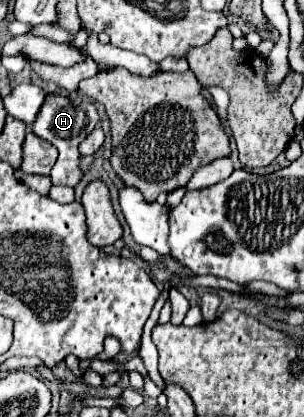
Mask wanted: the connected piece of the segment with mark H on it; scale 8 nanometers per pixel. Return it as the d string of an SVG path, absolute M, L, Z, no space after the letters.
M47 95L47 103L43 103L43 111L39 111L39 119L35 119L31 129L41 139L47 139L49 143L53 143L59 151L59 159L51 169L53 185L71 185L71 187L77 185L77 181L81 179L81 169L79 169L81 155L77 151L77 145L97 127L99 121L101 121L101 117L89 99Z

